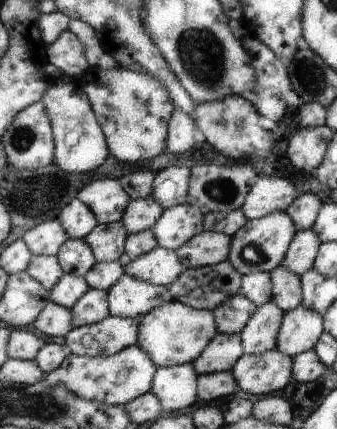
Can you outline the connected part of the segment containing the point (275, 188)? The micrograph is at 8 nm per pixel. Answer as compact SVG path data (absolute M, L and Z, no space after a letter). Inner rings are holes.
M260 175L250 200L242 212L247 220L254 220L269 215L270 212L284 212L296 198L296 188L290 180L278 176Z

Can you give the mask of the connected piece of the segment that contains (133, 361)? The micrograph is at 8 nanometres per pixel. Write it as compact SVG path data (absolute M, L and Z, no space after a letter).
M134 345L112 356L78 356L69 352L68 358L58 369L47 375L50 386L66 384L74 394L81 394L86 400L99 400L107 405L127 405L138 397L153 390L159 368L152 356L140 345Z

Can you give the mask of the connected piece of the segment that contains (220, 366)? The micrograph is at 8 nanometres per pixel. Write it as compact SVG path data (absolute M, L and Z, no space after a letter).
M219 332L195 365L200 375L230 372L244 354L245 349L239 334L230 336Z

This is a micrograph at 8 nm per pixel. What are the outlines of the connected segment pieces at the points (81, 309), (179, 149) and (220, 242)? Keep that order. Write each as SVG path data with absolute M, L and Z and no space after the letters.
M91 288L73 308L74 329L83 326L92 326L106 320L113 313L109 292L102 289Z
M184 110L173 114L169 128L168 151L173 154L184 154L196 146L197 120Z
M206 230L177 251L187 269L206 268L229 260L233 240L229 234Z

